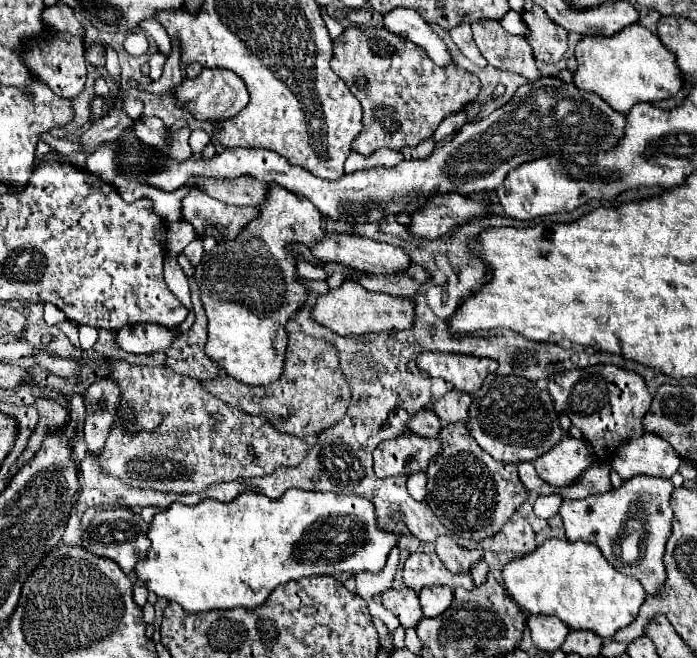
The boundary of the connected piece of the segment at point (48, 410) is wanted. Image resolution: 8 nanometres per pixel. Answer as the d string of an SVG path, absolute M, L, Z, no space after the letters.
M39 398L39 400L35 402L35 406L37 406L37 412L39 412L39 422L37 422L37 426L33 428L33 434L31 434L31 438L29 438L29 442L27 442L25 452L17 458L17 468L21 468L29 458L33 458L33 456L41 450L41 444L43 444L45 436L49 436L49 434L53 434L55 430L63 428L63 426L67 424L67 420L69 420L67 408L63 408L63 406L61 406L59 402L55 402L55 400Z

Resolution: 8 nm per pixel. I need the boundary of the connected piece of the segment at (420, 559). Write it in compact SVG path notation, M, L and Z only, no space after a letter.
M413 552L405 560L403 568L403 582L419 592L425 586L449 586L449 588L467 588L473 590L475 582L469 572L453 574L449 572L437 554L425 554L425 552Z

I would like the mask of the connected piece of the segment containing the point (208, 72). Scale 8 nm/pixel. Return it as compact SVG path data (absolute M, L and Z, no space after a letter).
M205 68L193 80L183 80L183 84L177 88L175 98L177 98L177 104L187 108L195 118L209 120L209 122L229 120L249 104L249 92L247 92L243 80L235 72L211 70L211 68Z

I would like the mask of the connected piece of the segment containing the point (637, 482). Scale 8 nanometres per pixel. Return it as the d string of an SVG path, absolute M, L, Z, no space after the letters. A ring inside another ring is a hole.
M633 476L623 482L621 488L609 490L605 494L597 496L587 496L583 500L565 500L559 508L559 516L563 518L565 524L565 534L567 540L583 540L589 544L595 544L603 556L613 564L615 570L623 572L625 576L637 578L641 586L645 588L647 596L659 594L661 588L665 586L665 566L663 566L663 552L665 552L665 542L671 534L671 520L673 520L673 510L671 510L671 492L673 484L667 478L655 478L655 476ZM635 508L641 508L643 522L645 522L645 544L641 546L641 554L635 562L627 562L623 558L623 550L617 544L619 534L625 528L627 518L635 516Z

